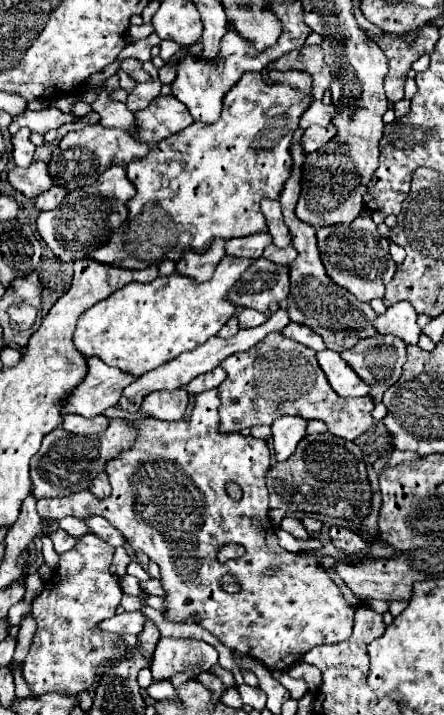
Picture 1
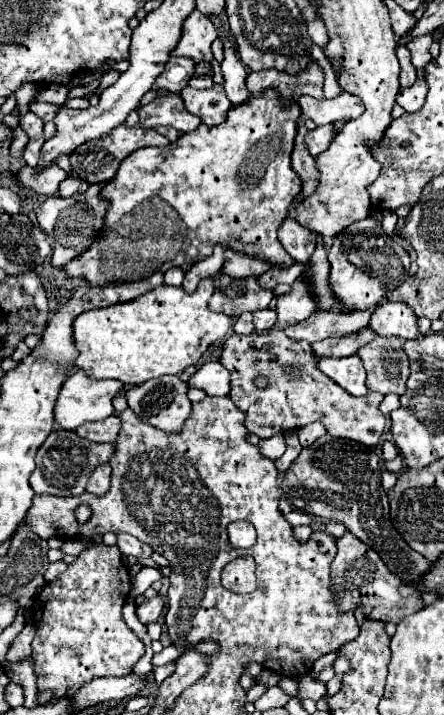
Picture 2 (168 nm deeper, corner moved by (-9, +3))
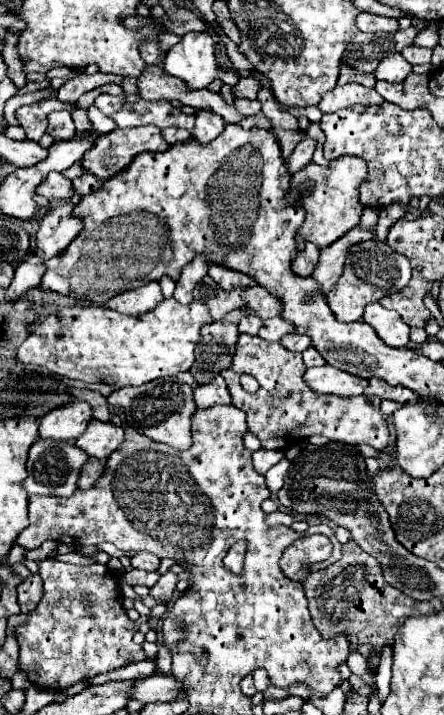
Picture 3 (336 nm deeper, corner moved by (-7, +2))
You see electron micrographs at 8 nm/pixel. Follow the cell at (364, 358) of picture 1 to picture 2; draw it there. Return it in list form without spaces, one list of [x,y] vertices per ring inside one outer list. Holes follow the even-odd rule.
[[[376,337],[358,351],[368,373],[366,385],[370,391],[382,395],[394,393],[402,395],[406,389],[406,379],[410,375],[410,359],[404,351],[406,339],[402,337]]]

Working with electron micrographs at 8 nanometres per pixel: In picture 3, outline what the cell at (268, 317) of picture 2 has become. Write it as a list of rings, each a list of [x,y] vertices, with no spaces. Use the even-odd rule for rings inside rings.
[[[282,316],[264,320],[264,326],[260,330],[260,336],[268,342],[278,342],[282,336],[290,334],[294,330],[294,326],[290,326],[290,322],[286,322]]]

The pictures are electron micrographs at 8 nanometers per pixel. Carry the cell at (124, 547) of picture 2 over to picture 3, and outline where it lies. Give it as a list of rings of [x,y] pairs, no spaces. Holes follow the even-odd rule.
[[[138,552],[138,554],[130,560],[130,564],[132,564],[132,568],[140,568],[140,570],[146,570],[146,572],[158,572],[160,560],[158,560],[154,554]]]

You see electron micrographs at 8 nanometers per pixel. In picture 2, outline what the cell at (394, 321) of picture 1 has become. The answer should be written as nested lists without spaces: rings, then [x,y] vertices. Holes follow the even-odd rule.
[[[382,303],[370,317],[370,327],[378,335],[398,335],[404,339],[418,339],[418,317],[406,303]]]

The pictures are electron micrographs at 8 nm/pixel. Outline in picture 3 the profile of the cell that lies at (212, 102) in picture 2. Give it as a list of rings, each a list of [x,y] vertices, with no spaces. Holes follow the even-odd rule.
[[[200,110],[196,114],[196,126],[192,130],[192,138],[198,140],[198,142],[202,142],[202,144],[208,144],[216,136],[222,134],[224,126],[226,126],[226,122],[218,114],[214,114],[210,110]]]

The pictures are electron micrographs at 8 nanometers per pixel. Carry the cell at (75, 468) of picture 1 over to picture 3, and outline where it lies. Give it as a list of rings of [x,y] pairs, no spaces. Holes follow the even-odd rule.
[[[36,440],[28,452],[28,478],[22,482],[28,494],[46,494],[46,496],[70,496],[78,490],[78,470],[86,462],[86,452],[78,450],[72,442],[46,442]]]

